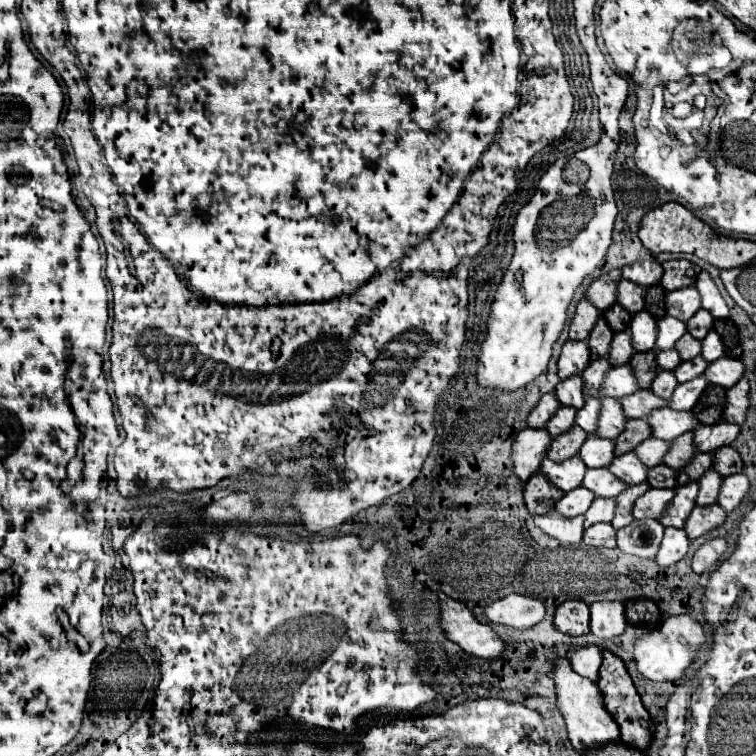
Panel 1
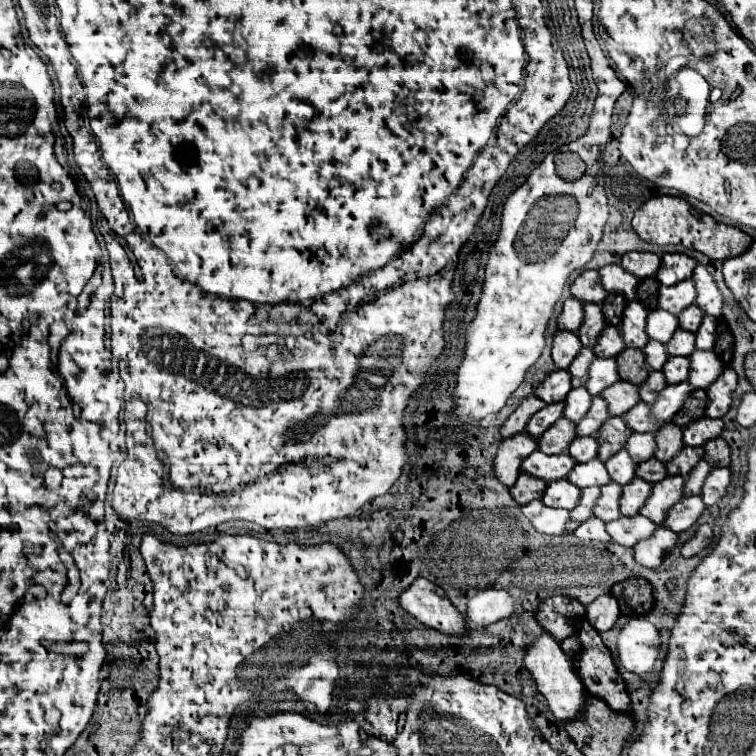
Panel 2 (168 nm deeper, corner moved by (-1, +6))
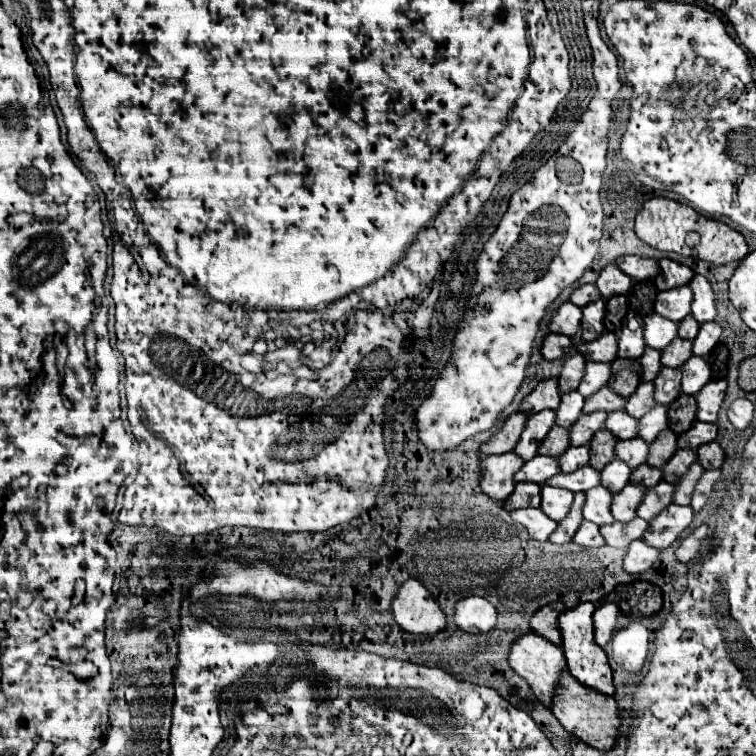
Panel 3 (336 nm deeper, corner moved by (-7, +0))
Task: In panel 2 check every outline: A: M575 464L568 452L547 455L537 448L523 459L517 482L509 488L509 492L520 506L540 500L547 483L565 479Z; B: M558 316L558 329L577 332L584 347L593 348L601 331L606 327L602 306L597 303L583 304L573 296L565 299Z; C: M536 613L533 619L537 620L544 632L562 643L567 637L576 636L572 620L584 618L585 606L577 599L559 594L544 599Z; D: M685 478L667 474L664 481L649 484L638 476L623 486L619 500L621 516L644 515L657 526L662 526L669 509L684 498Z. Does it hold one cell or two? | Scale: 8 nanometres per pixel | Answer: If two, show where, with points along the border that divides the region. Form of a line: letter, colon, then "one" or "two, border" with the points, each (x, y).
A: two, border (520, 472), (524, 471), (532, 476), (536, 476), (546, 483)
B: two, border (584, 304), (582, 306), (582, 322), (576, 331)
C: one
D: two, border (652, 484), (650, 493), (638, 509), (638, 513)

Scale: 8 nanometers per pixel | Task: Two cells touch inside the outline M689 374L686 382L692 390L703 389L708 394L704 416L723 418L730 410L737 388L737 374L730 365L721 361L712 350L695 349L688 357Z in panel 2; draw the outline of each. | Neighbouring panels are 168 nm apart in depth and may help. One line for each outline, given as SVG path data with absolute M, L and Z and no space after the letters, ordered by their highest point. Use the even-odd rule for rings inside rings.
M696 348L688 359L690 368L686 382L691 385L692 390L706 390L707 386L713 384L713 381L721 376L723 369L727 366L712 350Z
M730 365L723 369L721 376L717 377L713 384L707 386L708 404L705 406L704 416L711 418L723 418L730 410L730 406L735 397L735 388L737 388L737 374Z

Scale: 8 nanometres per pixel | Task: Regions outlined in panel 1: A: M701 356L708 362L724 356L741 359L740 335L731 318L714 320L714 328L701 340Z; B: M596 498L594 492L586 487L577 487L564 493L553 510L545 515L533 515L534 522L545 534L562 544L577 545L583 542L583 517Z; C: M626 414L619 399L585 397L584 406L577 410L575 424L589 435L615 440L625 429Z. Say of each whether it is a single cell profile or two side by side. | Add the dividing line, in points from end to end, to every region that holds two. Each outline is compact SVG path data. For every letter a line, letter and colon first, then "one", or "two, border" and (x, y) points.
A: two, border (713, 330), (723, 343), (725, 355)
B: two, border (553, 510), (568, 517), (582, 516)
C: two, border (601, 400), (598, 417), (595, 433)

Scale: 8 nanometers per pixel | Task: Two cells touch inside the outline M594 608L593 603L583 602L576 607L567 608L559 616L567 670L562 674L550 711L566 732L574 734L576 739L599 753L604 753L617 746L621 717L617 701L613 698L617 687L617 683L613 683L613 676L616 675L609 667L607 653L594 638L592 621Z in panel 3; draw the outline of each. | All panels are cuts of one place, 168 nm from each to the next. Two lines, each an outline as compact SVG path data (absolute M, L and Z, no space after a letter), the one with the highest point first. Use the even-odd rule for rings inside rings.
M583 602L573 608L567 608L559 616L559 629L561 630L562 649L565 654L567 670L575 679L578 679L585 687L591 687L599 693L613 696L616 692L617 683L613 683L613 676L616 676L609 667L608 657L605 650L597 644L594 638L593 611L595 605L590 602Z
M568 670L562 674L550 711L566 732L574 734L576 739L596 749L599 753L609 752L617 746L619 727L621 727L617 701L613 696L599 693L591 687L585 687Z

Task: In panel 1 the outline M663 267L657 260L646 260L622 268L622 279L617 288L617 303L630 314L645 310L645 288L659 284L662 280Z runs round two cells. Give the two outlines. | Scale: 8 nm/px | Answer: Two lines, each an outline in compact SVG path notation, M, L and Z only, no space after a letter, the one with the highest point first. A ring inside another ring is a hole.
M646 260L622 268L622 278L632 281L642 288L659 284L662 280L663 267L657 260Z
M622 278L617 288L617 303L630 314L645 310L645 288Z

